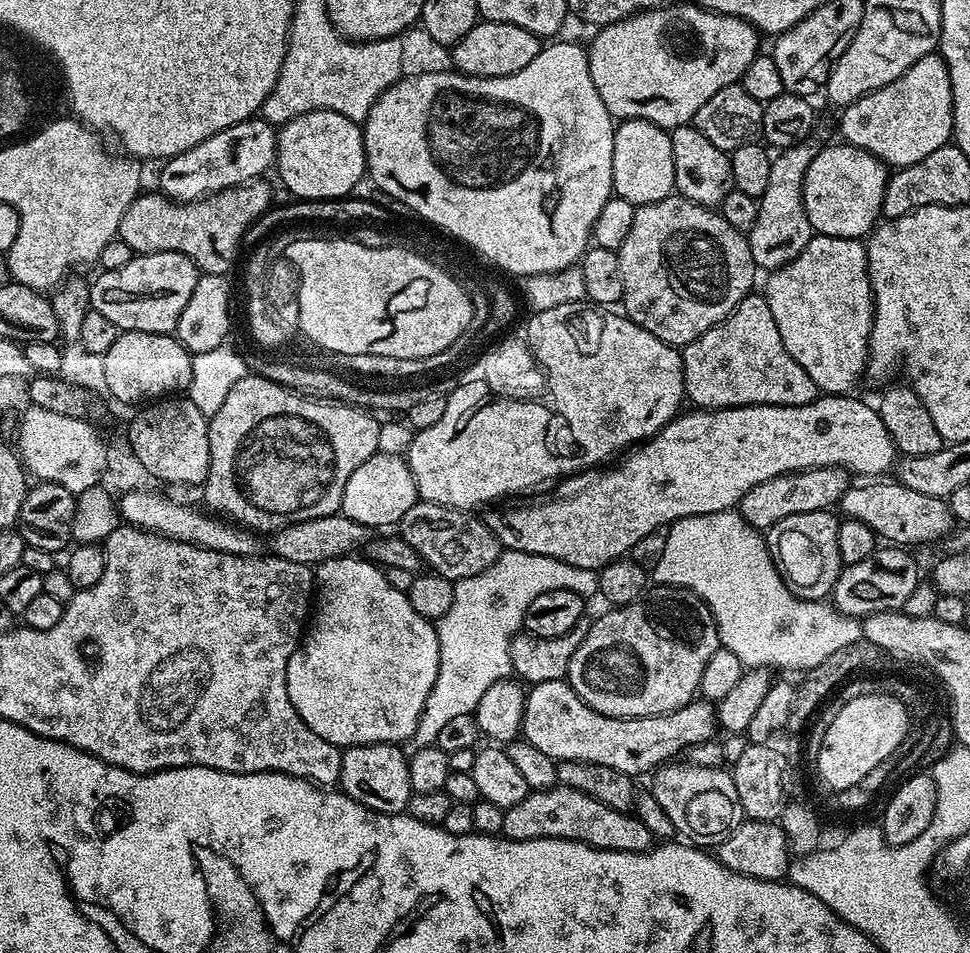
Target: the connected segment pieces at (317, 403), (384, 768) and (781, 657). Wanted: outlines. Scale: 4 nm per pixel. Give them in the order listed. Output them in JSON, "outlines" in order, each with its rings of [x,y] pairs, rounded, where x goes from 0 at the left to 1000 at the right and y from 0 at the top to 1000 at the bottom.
{"outlines":[[[[267,392],[252,395],[245,401],[241,401],[241,405],[237,405],[229,426],[225,426],[225,430],[214,442],[215,495],[208,507],[210,525],[220,533],[218,534],[220,538],[226,539],[264,560],[287,558],[290,554],[295,554],[307,547],[345,541],[351,537],[353,518],[357,514],[357,506],[361,506],[361,497],[365,497],[365,493],[369,493],[369,489],[373,489],[373,485],[377,485],[377,481],[391,474],[391,451],[394,445],[392,441],[388,442],[387,439],[389,440],[382,431],[365,428],[358,422],[339,422],[319,418],[308,411],[302,411],[300,407],[292,407],[289,403],[278,401]]],[[[378,781],[354,786],[349,830],[387,852],[415,853],[426,832],[416,787],[411,781]]],[[[759,535],[708,541],[692,551],[687,558],[682,586],[674,594],[674,609],[680,615],[710,617],[725,627],[734,641],[743,677],[761,686],[769,699],[832,703],[889,671],[889,655],[884,647],[868,645],[849,630],[828,630],[814,620],[805,597],[792,580],[789,563],[774,554]]]]}

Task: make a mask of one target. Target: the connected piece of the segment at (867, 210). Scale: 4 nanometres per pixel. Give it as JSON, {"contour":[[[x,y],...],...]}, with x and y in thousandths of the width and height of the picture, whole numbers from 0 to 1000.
{"contour":[[[863,149],[859,155],[849,155],[838,163],[829,188],[829,219],[838,244],[873,252],[894,249],[904,238],[909,227],[909,212],[918,180],[910,168],[878,151]]]}

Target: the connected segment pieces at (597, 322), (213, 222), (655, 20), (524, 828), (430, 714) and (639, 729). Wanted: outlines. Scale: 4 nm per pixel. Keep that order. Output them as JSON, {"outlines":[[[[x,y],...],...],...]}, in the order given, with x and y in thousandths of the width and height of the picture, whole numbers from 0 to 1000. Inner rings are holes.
{"outlines":[[[[609,317],[572,321],[571,324],[548,327],[544,333],[546,334],[544,346],[542,345],[543,361],[553,375],[554,381],[563,391],[563,411],[565,416],[569,414],[569,428],[564,428],[563,425],[559,424],[560,422],[553,420],[524,420],[522,417],[511,416],[497,400],[472,405],[461,416],[460,430],[457,431],[456,439],[452,440],[447,447],[430,452],[426,456],[419,475],[423,497],[427,497],[429,519],[434,526],[475,535],[498,534],[503,531],[498,531],[498,529],[503,529],[506,525],[515,525],[519,520],[532,520],[535,516],[544,516],[547,512],[563,507],[564,504],[574,503],[573,505],[576,505],[578,502],[586,502],[591,497],[613,492],[615,489],[630,484],[632,482],[630,478],[634,474],[640,473],[639,475],[642,475],[644,472],[669,462],[675,453],[687,448],[702,431],[703,425],[701,423],[706,423],[707,420],[705,413],[705,375],[694,362],[682,359],[674,350],[670,350],[670,346],[658,342],[638,326],[628,325],[626,322],[615,321]]],[[[272,187],[260,189],[257,193],[246,193],[191,214],[178,212],[161,199],[149,200],[138,212],[134,212],[130,225],[126,225],[122,250],[130,254],[130,258],[134,258],[137,267],[192,267],[192,271],[201,275],[207,286],[231,290],[243,273],[247,251],[255,246],[256,238],[280,214],[282,197],[274,190]]],[[[716,2],[692,4],[684,8],[668,8],[665,13],[646,17],[644,21],[624,25],[615,33],[619,35],[611,40],[610,47],[605,47],[612,94],[616,94],[616,103],[636,127],[665,126],[686,136],[713,130],[720,115],[724,115],[740,94],[763,85],[769,69],[773,69],[785,54],[785,35],[771,22],[722,8]]],[[[570,825],[557,830],[545,830],[534,846],[519,849],[516,874],[523,881],[549,881],[551,879],[575,879],[576,881],[591,881],[607,886],[621,892],[637,892],[638,894],[667,894],[673,889],[674,878],[670,871],[663,866],[655,854],[638,852],[612,837],[608,833],[600,833],[600,829],[588,829]]],[[[523,577],[516,578],[515,583],[510,588],[504,596],[497,598],[497,602],[489,602],[485,607],[476,607],[469,610],[466,615],[466,631],[460,640],[460,644],[455,651],[448,652],[449,664],[452,665],[452,682],[454,683],[454,694],[452,695],[452,711],[447,716],[447,720],[443,724],[443,728],[439,732],[439,741],[433,750],[431,758],[431,766],[427,766],[423,781],[426,786],[430,785],[444,785],[448,782],[453,768],[455,768],[459,761],[467,752],[473,752],[475,749],[488,750],[493,741],[493,737],[497,737],[497,728],[501,728],[501,724],[505,724],[505,720],[509,720],[509,716],[514,714],[523,714],[529,708],[528,696],[526,695],[526,674],[529,667],[537,662],[540,654],[540,645],[542,644],[542,636],[546,636],[546,632],[551,632],[551,627],[555,627],[555,623],[559,623],[563,619],[592,619],[592,623],[601,625],[603,627],[609,626],[609,621],[613,622],[616,617],[616,604],[611,597],[597,596],[596,594],[588,594],[582,588],[575,586],[567,586],[559,581],[542,581],[541,579],[525,579]]],[[[585,712],[571,716],[559,716],[547,719],[540,731],[540,763],[538,774],[554,787],[565,791],[572,800],[595,797],[601,802],[629,804],[633,808],[643,810],[646,814],[659,816],[663,810],[673,808],[690,801],[699,789],[706,790],[716,781],[723,781],[739,771],[738,739],[725,732],[714,732],[707,741],[694,747],[677,751],[623,751],[614,747],[594,725]]]]}

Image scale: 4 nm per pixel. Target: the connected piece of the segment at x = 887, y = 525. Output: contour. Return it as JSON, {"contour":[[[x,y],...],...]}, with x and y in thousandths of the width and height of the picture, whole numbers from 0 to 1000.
{"contour":[[[882,506],[868,518],[864,533],[875,546],[893,548],[897,556],[901,556],[908,568],[920,573],[941,573],[940,571],[957,571],[960,567],[969,567],[984,551],[984,542],[976,524],[959,518],[946,518],[946,514],[938,514],[938,510],[930,510],[927,506]]]}

